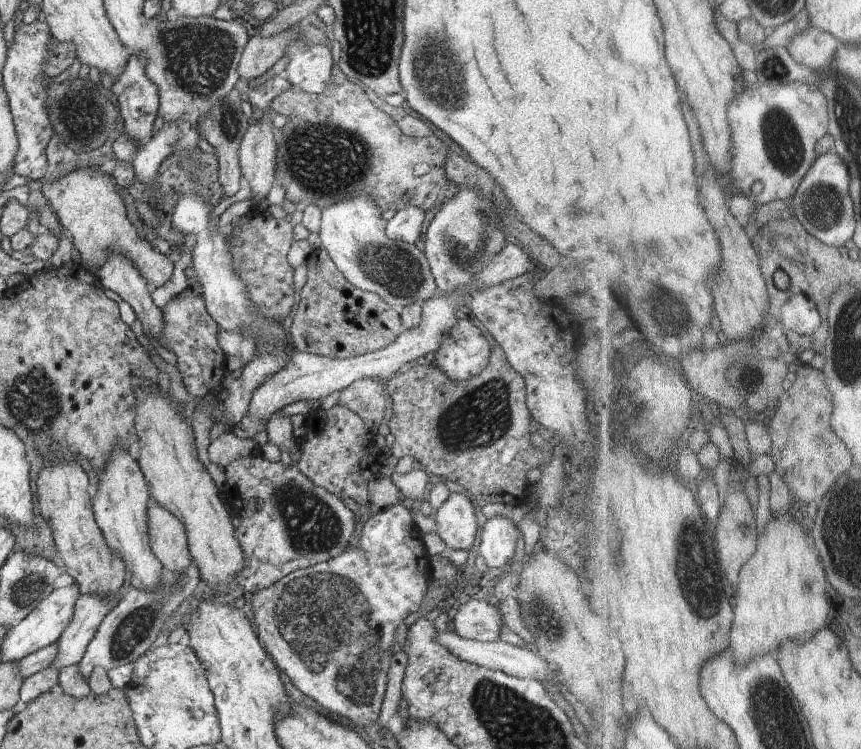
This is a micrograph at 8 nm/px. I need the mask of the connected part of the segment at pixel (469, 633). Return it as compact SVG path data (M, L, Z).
M466 596L453 620L455 633L466 640L495 641L504 624L501 612L496 609L487 601Z

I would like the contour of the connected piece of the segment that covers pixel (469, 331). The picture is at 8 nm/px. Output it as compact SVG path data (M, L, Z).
M464 317L444 336L435 355L436 366L452 380L482 374L490 362L491 347L479 327Z

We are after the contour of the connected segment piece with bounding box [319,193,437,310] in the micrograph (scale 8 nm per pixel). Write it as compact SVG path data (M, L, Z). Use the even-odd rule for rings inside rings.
M371 195L354 196L321 212L321 248L328 252L340 273L356 289L377 295L394 310L430 300L437 293L424 251L415 245L386 237L387 222Z

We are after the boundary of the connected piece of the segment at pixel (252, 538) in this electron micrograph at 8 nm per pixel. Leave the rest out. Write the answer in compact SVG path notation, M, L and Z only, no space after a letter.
M259 451L246 457L239 457L225 467L222 496L227 506L242 519L242 524L238 524L236 536L244 552L246 566L235 580L245 592L252 594L262 588L268 588L274 582L279 582L292 572L339 556L356 532L355 514L340 498L322 488L314 487L314 484L299 472L297 464L285 469L281 462L272 463L265 460Z

